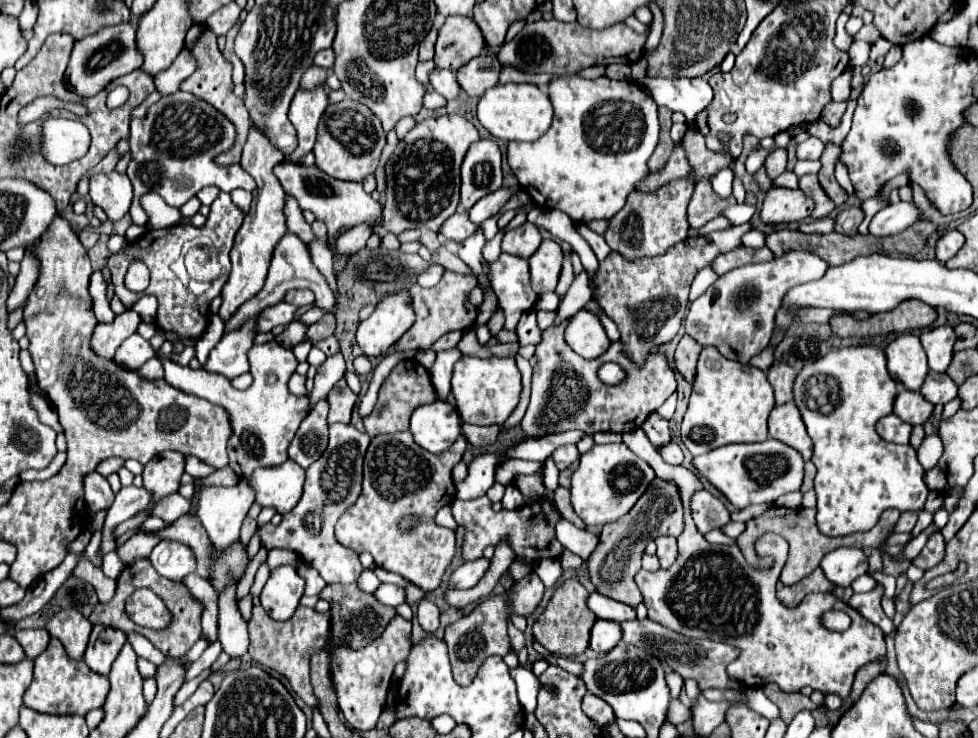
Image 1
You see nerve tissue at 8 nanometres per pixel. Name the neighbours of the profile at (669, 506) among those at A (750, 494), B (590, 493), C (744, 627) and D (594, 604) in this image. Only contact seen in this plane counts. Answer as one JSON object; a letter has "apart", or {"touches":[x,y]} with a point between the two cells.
{"A":"apart","B":{"touches":[631,507]},"C":{"touches":[679,498]},"D":{"touches":[614,599]}}

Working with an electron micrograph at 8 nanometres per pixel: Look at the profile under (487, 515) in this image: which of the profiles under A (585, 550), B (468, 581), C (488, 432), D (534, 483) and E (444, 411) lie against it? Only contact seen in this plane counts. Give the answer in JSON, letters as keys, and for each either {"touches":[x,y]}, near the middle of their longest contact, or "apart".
{"A":{"touches":[555,532]},"B":{"touches":[473,559]},"C":"apart","D":{"touches":[534,502]},"E":"apart"}

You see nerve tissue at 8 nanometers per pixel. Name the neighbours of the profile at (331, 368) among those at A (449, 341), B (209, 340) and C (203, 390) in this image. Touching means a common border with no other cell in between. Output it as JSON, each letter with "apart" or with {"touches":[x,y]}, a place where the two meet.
{"A":"apart","B":"apart","C":{"touches":[310,400]}}

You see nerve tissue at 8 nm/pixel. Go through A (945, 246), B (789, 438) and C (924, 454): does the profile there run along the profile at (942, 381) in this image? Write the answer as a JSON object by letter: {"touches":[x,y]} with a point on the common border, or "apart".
{"A":"apart","B":"apart","C":"apart"}

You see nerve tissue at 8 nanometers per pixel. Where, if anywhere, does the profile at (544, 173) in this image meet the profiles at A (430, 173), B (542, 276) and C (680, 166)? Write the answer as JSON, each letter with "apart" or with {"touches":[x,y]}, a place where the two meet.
{"A":"apart","B":"apart","C":{"touches":[640,180]}}

